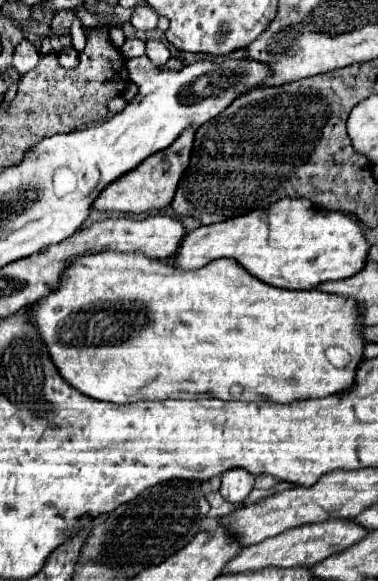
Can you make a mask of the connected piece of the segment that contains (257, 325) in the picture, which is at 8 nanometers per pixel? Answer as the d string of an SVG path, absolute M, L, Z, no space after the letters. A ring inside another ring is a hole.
M102 252L94 256L80 256L74 260L68 268L64 268L62 280L58 282L58 288L50 292L50 296L40 298L34 306L24 308L24 314L30 318L32 326L38 330L40 340L48 348L48 354L58 368L60 376L78 392L96 398L96 400L108 400L118 404L138 402L138 400L166 400L166 398L178 398L178 400L200 400L200 398L220 398L220 400L242 400L242 402L258 402L258 400L272 400L280 404L288 404L302 398L322 398L326 394L336 394L348 386L352 386L354 370L362 362L362 326L356 320L356 302L350 298L342 298L336 294L322 294L320 290L310 292L296 292L296 290L278 290L274 286L268 286L260 282L258 278L250 276L240 264L234 260L222 258L214 260L198 270L186 272L170 268L162 260L146 260L138 254L116 254L116 252ZM328 350L344 350L344 366L334 364L328 358Z

